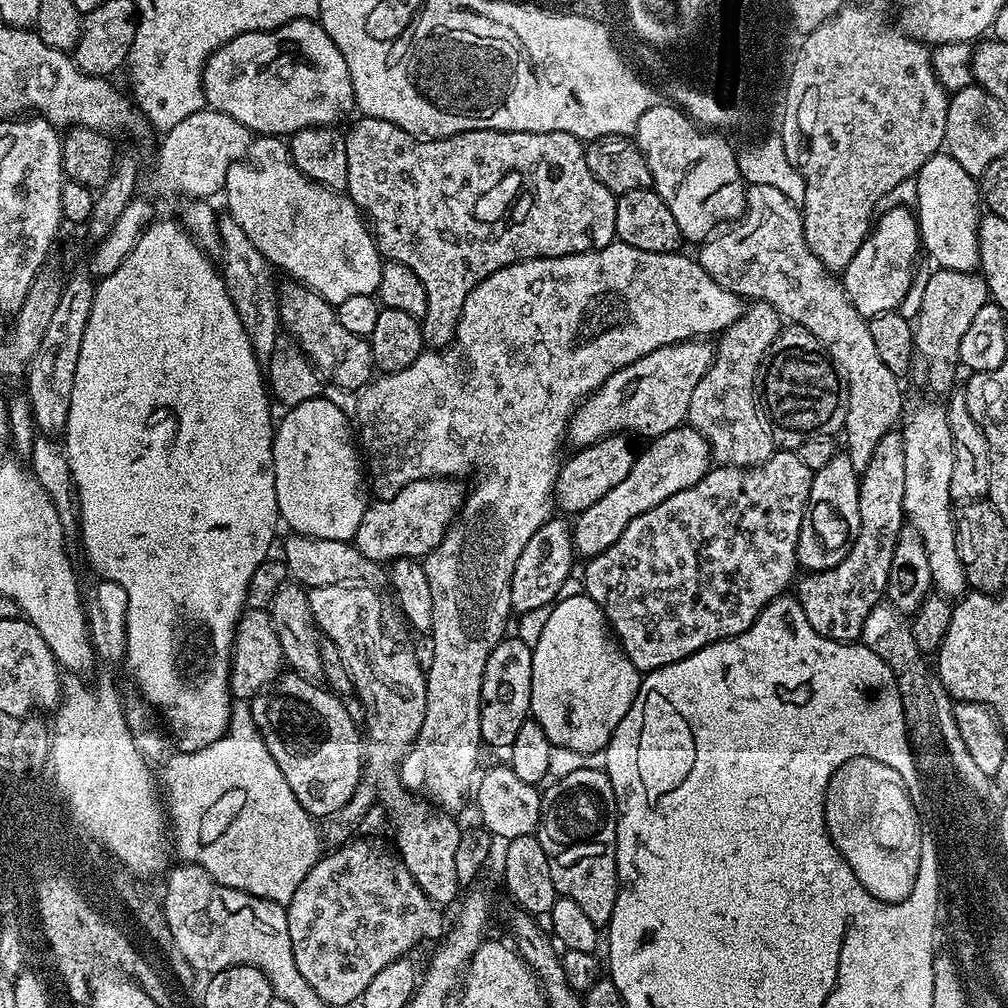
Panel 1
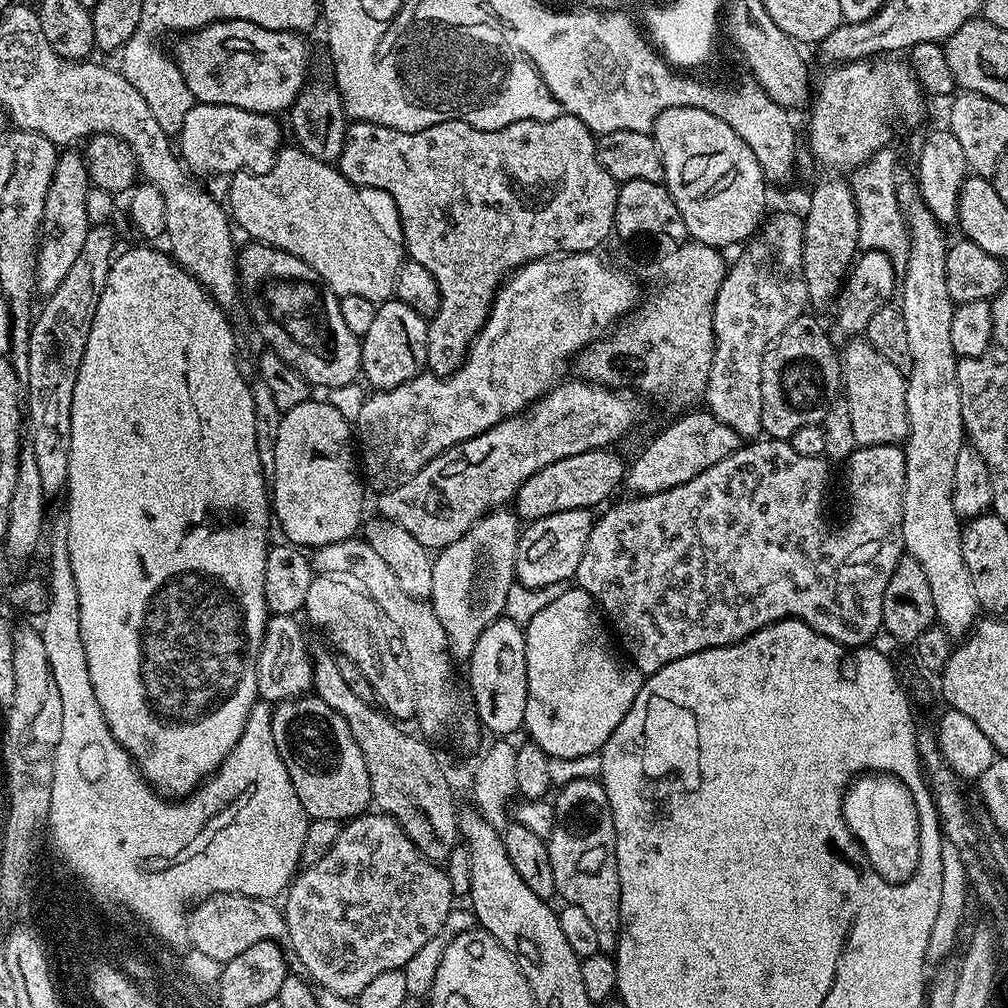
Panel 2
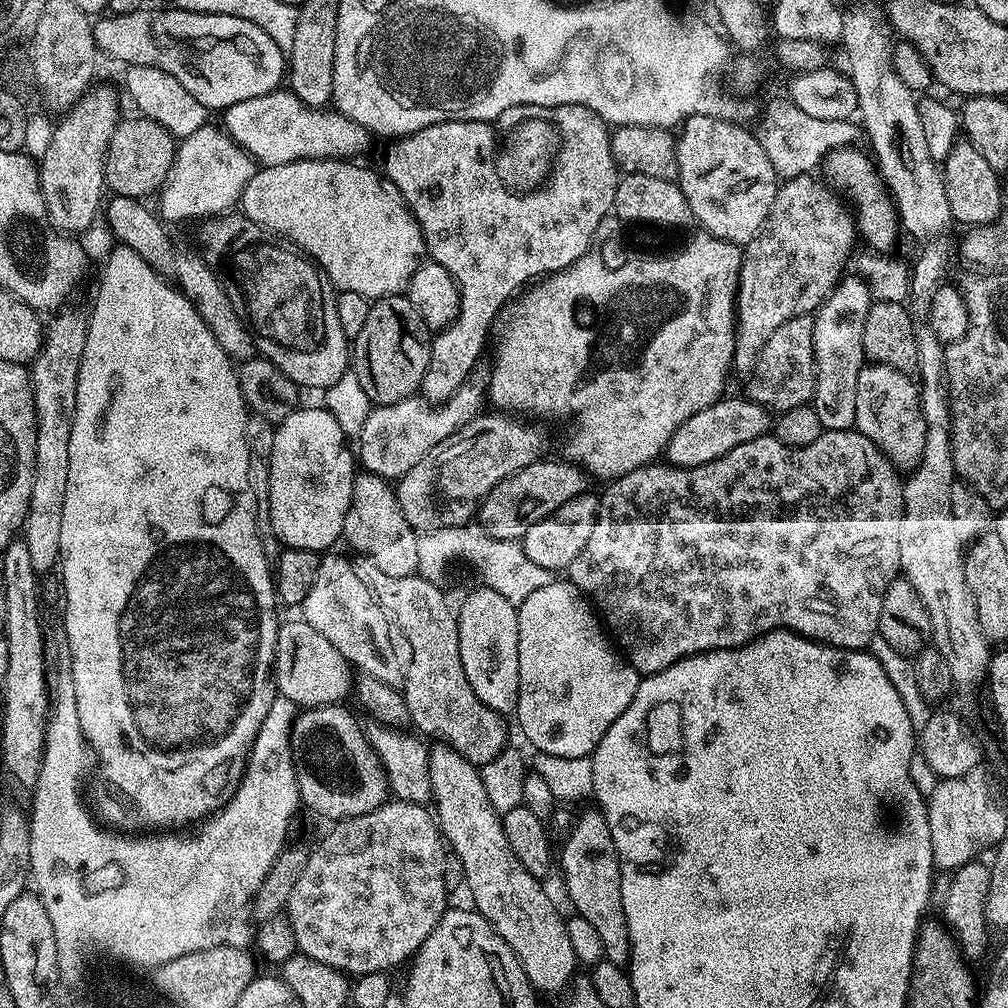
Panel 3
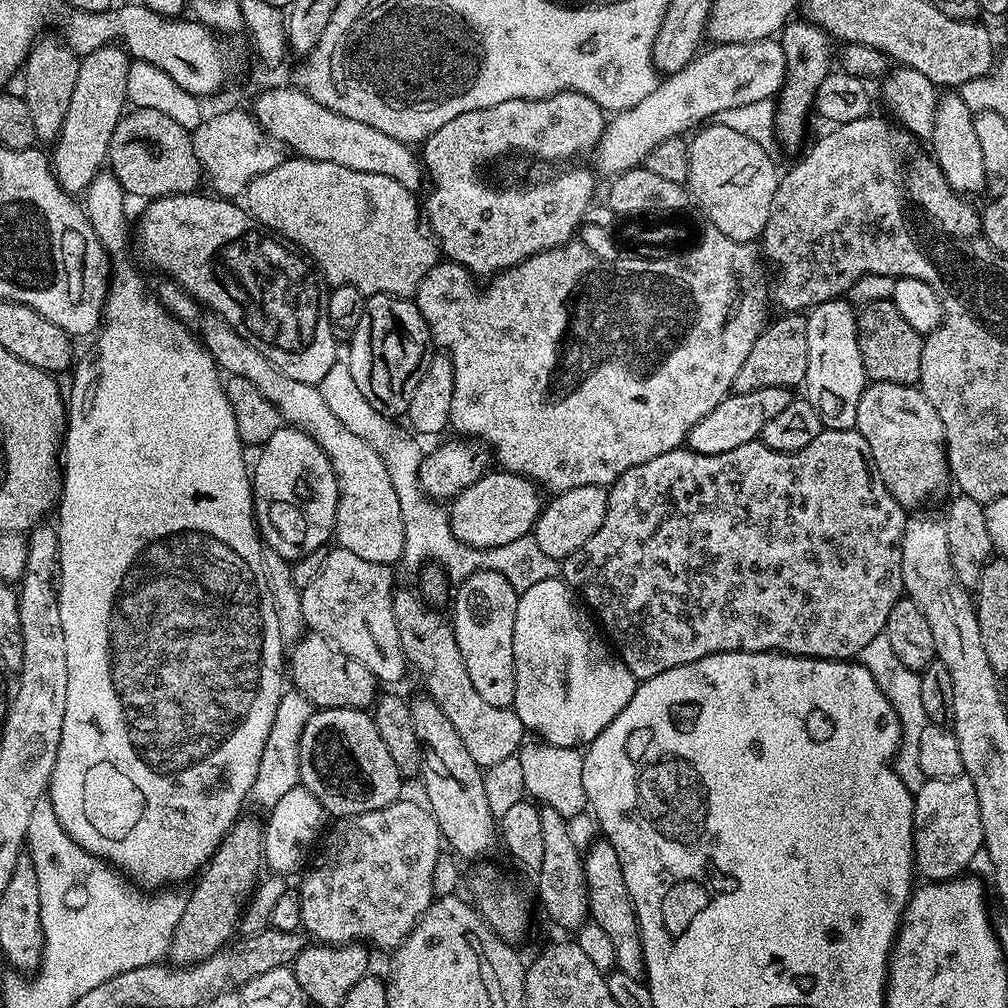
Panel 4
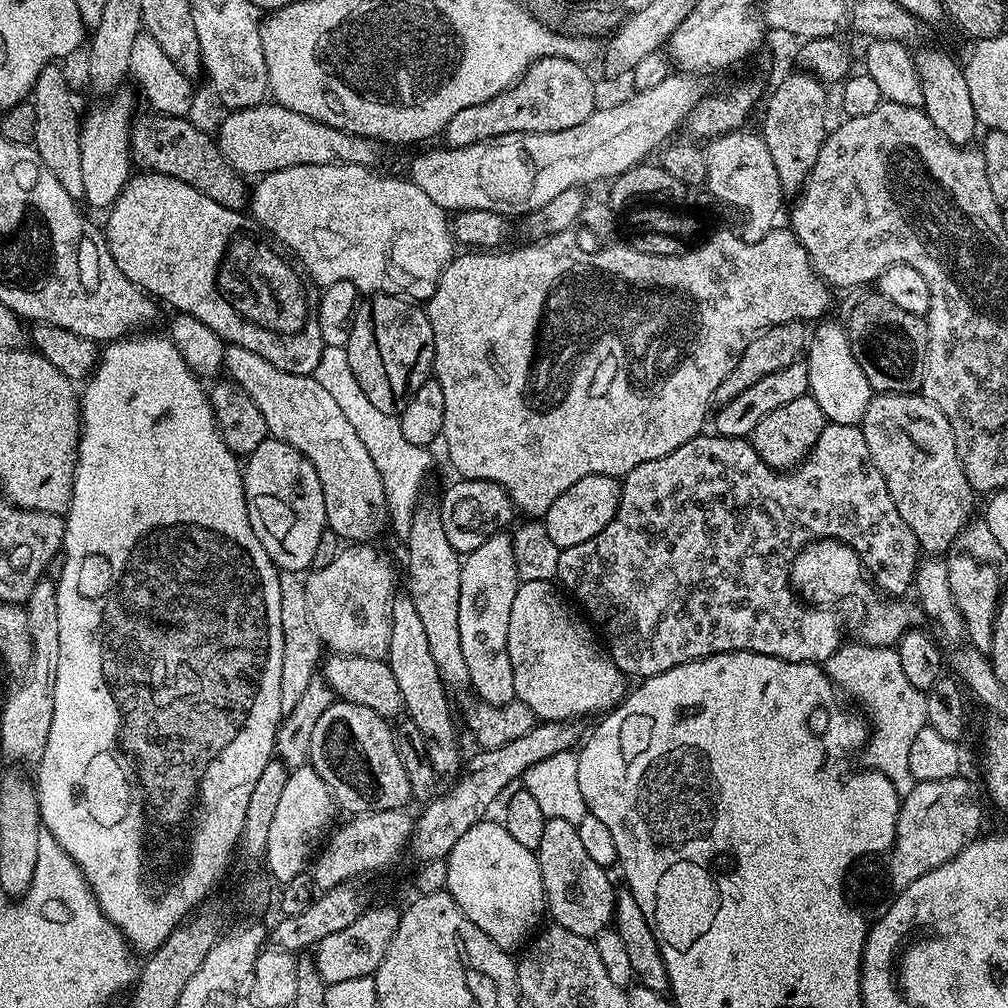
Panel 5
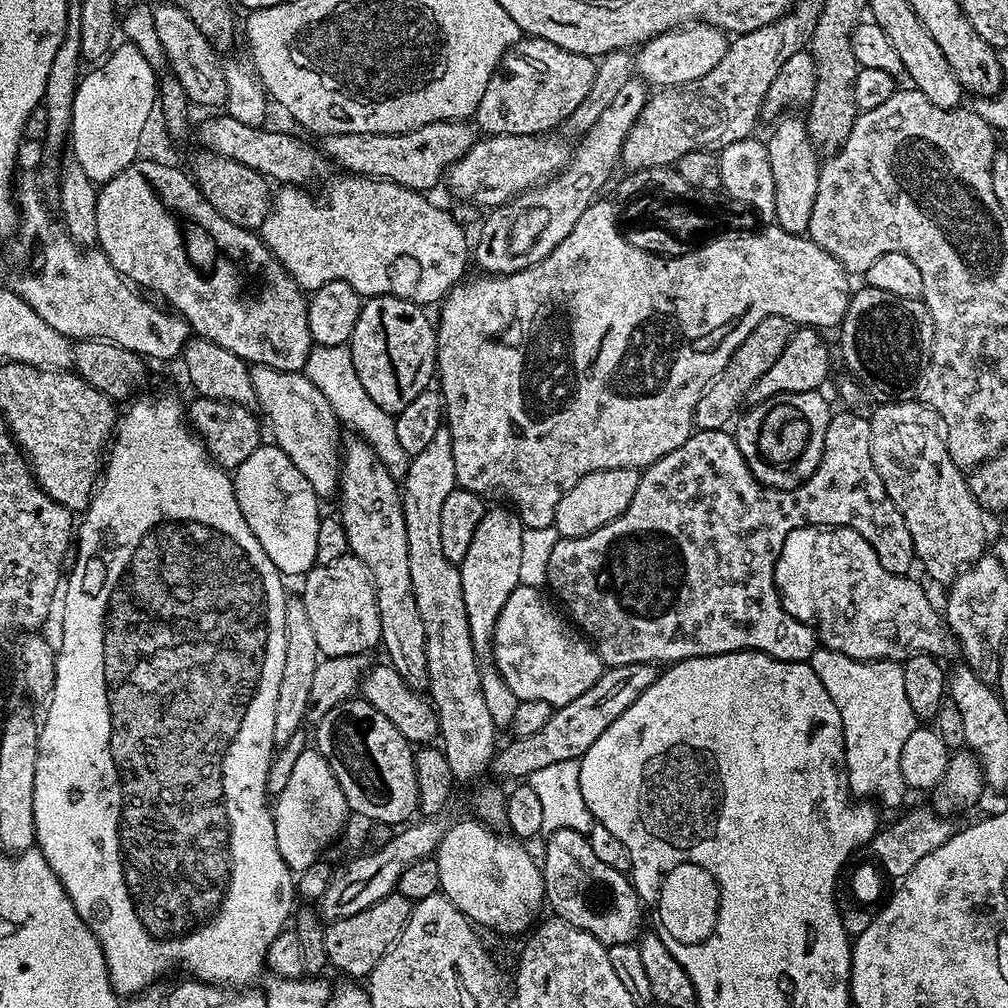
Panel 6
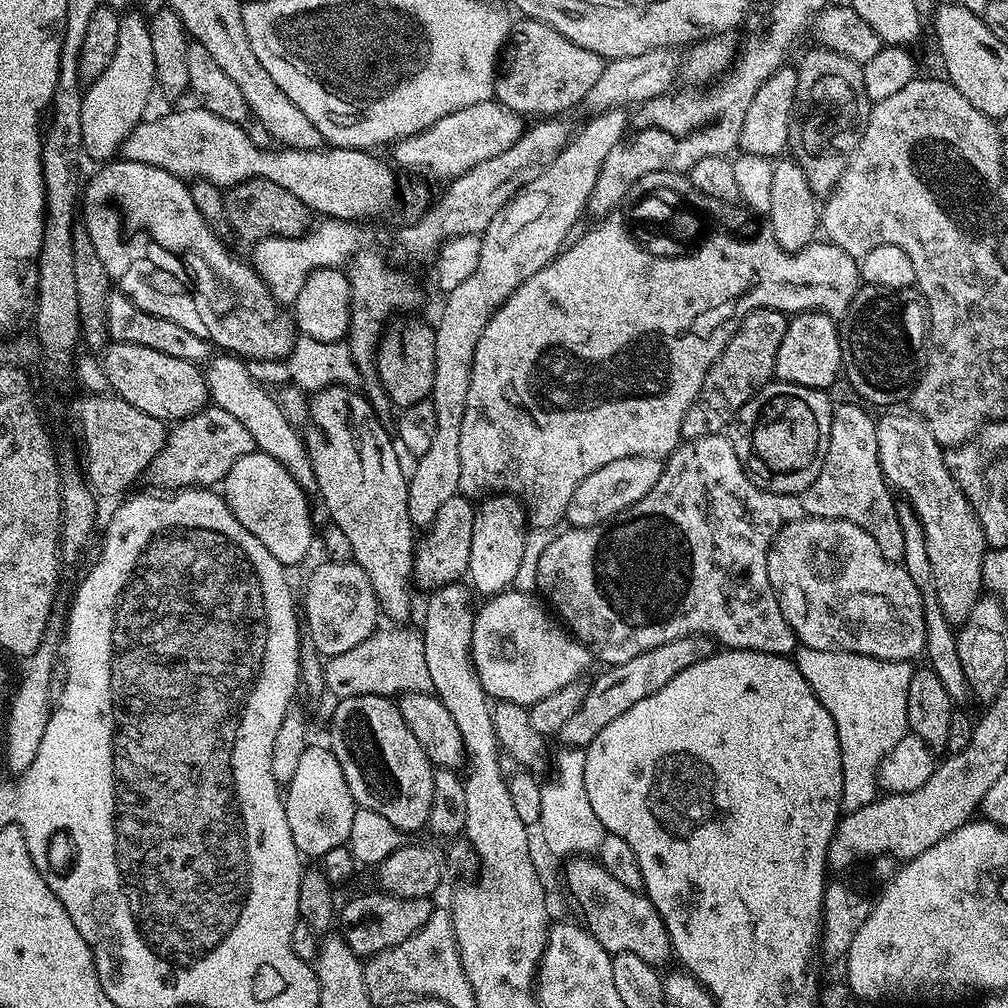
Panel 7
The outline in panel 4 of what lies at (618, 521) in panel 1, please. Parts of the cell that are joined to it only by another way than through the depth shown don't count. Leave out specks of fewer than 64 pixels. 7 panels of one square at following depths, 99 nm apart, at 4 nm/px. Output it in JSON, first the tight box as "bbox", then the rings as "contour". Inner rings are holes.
{"bbox":[687,386,793,454],"contour":[[[766,386],[762,390],[749,392],[732,392],[722,402],[718,402],[718,406],[714,406],[714,410],[710,410],[710,414],[706,414],[706,418],[702,418],[702,422],[698,422],[694,430],[690,430],[687,447],[698,454],[726,454],[726,450],[746,446],[746,442],[759,437],[766,422],[772,421],[780,411],[786,410],[786,406],[790,406],[793,398],[793,389],[778,386]]]}

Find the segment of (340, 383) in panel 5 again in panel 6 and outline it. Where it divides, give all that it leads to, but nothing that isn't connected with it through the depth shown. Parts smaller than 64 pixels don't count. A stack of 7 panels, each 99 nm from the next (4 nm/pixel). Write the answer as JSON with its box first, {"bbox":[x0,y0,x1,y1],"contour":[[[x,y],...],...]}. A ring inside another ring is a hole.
{"bbox":[303,344,410,477],"contour":[[[316,344],[306,358],[303,373],[310,378],[310,382],[314,382],[314,386],[318,386],[318,390],[322,390],[326,402],[330,402],[330,406],[336,411],[337,420],[343,425],[352,426],[351,431],[372,447],[374,454],[378,454],[378,458],[382,458],[386,470],[390,470],[392,476],[404,477],[408,472],[410,457],[398,443],[398,430],[393,413],[379,408],[374,402],[374,398],[370,398],[370,394],[366,394],[366,389],[362,387],[362,381],[358,378],[358,370],[354,370],[351,347],[348,344],[338,346]]]}

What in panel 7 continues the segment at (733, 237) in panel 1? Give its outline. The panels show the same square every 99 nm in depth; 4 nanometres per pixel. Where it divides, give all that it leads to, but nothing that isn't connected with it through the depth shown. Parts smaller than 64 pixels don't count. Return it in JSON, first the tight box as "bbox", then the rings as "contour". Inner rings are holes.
{"bbox":[876,412,986,626],"contour":[[[896,412],[893,416],[879,417],[876,420],[878,458],[885,480],[907,503],[912,505],[913,510],[918,514],[918,522],[922,522],[922,530],[926,534],[926,551],[930,554],[930,566],[934,570],[934,590],[938,598],[938,606],[942,606],[942,614],[946,614],[946,622],[959,626],[966,622],[966,618],[970,618],[970,610],[974,610],[974,606],[982,599],[984,588],[982,565],[986,551],[984,531],[966,494],[962,494],[958,482],[954,482],[944,461],[945,449],[936,441],[934,434],[930,434],[930,426],[926,426],[926,422],[919,416],[905,412]]]}

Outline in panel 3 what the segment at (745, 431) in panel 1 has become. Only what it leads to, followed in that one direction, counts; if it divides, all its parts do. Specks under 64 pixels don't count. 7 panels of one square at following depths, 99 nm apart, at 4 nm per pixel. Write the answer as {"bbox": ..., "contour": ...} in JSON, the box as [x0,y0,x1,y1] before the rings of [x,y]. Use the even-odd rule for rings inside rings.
{"bbox":[732,146,898,373],"contour":[[[841,146],[833,149],[824,158],[822,173],[840,192],[845,192],[856,203],[856,220],[844,200],[828,184],[815,184],[811,175],[785,179],[777,187],[776,197],[770,206],[770,214],[766,214],[766,222],[758,230],[751,242],[743,245],[740,258],[740,280],[736,283],[736,341],[732,368],[735,371],[751,373],[756,355],[762,350],[766,338],[782,326],[782,322],[790,322],[795,316],[807,316],[815,313],[824,300],[832,293],[832,289],[840,283],[845,275],[844,263],[856,244],[856,224],[865,240],[874,250],[886,250],[896,240],[898,233],[898,217],[884,187],[879,172],[874,167],[874,160],[867,151],[859,152],[856,146]]]}

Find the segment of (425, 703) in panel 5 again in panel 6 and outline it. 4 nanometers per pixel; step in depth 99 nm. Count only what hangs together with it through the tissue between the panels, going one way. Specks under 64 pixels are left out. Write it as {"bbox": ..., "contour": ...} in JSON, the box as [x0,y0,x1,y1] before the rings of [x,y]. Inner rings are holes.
{"bbox":[338,434,427,689],"contour":[[[352,434],[343,441],[340,461],[338,515],[346,530],[348,550],[370,570],[378,598],[380,644],[387,663],[398,670],[412,688],[427,689],[426,626],[414,602],[414,586],[410,582],[410,550],[406,550],[406,518],[402,510],[401,485],[386,470],[382,458],[363,438]]]}

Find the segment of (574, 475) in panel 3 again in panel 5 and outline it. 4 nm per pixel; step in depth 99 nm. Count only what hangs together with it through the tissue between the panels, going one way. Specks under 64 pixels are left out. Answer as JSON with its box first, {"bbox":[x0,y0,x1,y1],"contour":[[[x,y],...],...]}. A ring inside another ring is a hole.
{"bbox":[438,480,514,554],"contour":[[[465,480],[455,481],[444,492],[444,497],[438,500],[440,517],[442,518],[442,530],[446,530],[446,539],[450,546],[461,554],[467,554],[478,550],[486,538],[503,533],[504,528],[514,517],[512,500],[506,494],[502,486],[498,486],[489,480]]]}

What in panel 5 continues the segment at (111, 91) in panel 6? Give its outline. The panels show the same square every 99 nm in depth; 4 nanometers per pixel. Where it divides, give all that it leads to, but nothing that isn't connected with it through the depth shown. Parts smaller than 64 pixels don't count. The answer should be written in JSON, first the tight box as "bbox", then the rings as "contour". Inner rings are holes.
{"bbox":[80,91,134,210],"contour":[[[124,91],[109,95],[105,104],[98,105],[89,116],[87,113],[80,129],[83,201],[103,210],[111,209],[112,203],[120,197],[134,168],[130,155],[134,111],[132,96]]]}

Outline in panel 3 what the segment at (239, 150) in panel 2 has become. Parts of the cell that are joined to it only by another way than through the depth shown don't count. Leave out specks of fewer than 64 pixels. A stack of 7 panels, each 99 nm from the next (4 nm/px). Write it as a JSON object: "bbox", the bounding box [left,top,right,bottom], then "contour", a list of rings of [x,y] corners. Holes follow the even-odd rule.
{"bbox":[223,90,370,168],"contour":[[[277,90],[270,94],[258,94],[258,98],[246,98],[246,102],[234,102],[234,106],[223,109],[223,131],[228,137],[247,152],[257,165],[273,168],[289,164],[295,160],[348,160],[360,158],[360,155],[368,148],[370,133],[358,122],[346,118],[335,110],[319,110],[307,108],[291,90]]]}

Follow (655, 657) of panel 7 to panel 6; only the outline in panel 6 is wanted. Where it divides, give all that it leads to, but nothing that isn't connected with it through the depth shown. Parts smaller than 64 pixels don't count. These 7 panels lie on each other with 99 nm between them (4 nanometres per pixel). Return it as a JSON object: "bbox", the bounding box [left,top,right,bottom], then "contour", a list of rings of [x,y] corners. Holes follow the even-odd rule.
{"bbox":[491,664,657,782],"contour":[[[631,664],[617,668],[605,667],[604,673],[586,690],[578,694],[574,702],[566,702],[555,710],[549,711],[546,723],[535,734],[526,734],[519,738],[509,739],[509,744],[499,749],[492,758],[491,775],[501,776],[504,780],[520,782],[534,774],[534,770],[542,770],[545,766],[554,766],[554,762],[570,762],[579,760],[598,742],[606,726],[618,719],[623,712],[656,681],[657,665]]]}

